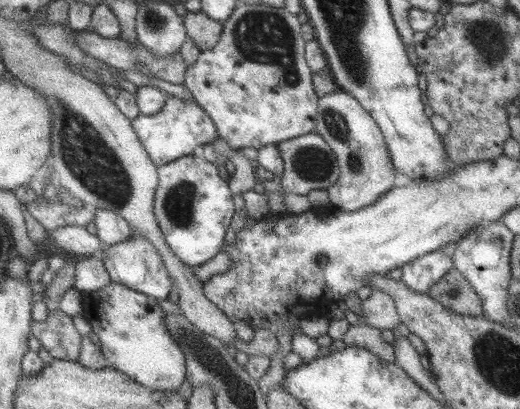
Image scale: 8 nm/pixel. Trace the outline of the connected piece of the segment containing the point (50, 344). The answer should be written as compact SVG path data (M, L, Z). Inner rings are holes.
M58 310L45 321L33 321L32 333L54 359L78 361L83 337L74 326L73 317Z

